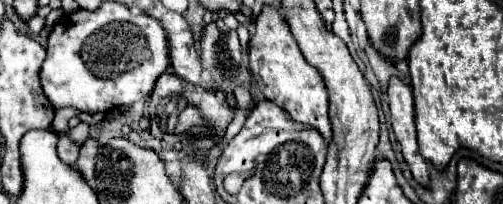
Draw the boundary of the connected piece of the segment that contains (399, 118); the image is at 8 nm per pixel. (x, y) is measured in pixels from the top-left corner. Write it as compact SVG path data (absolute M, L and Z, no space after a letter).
M398 78L390 80L388 86L388 100L390 100L390 118L392 130L400 144L400 152L410 166L410 172L418 184L430 188L430 170L426 160L418 152L416 140L416 122L414 122L414 100L412 90Z

